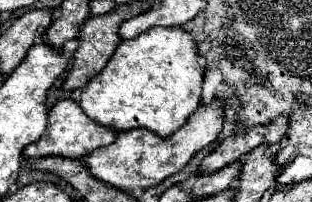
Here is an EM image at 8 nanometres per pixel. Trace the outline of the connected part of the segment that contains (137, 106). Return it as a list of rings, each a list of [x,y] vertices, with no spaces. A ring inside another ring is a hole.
[[[159,26],[139,38],[121,40],[107,66],[81,88],[79,106],[91,120],[107,128],[119,132],[149,128],[167,138],[199,108],[203,72],[193,34],[181,26]]]

